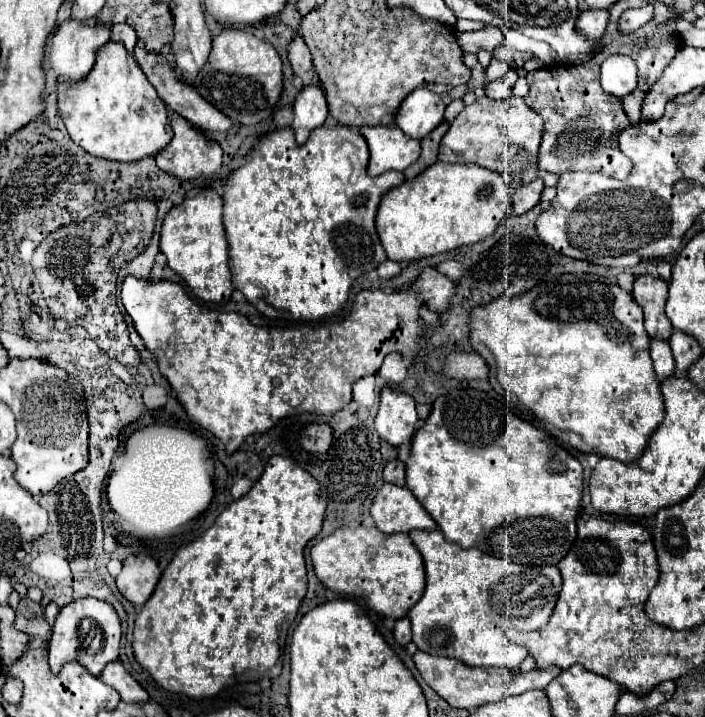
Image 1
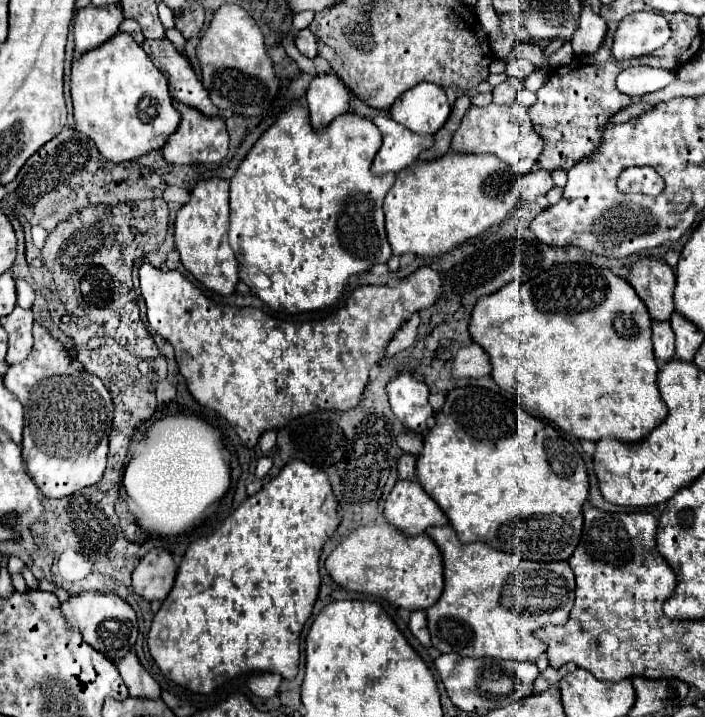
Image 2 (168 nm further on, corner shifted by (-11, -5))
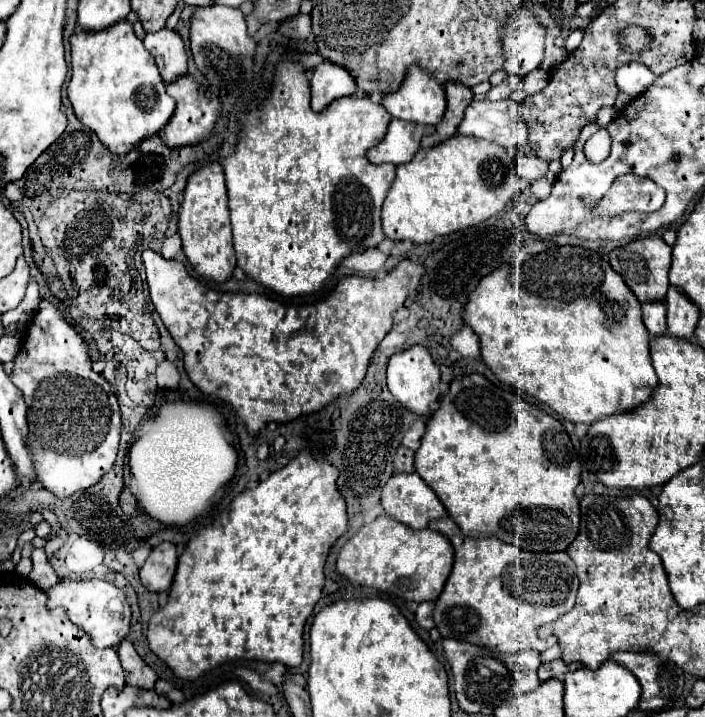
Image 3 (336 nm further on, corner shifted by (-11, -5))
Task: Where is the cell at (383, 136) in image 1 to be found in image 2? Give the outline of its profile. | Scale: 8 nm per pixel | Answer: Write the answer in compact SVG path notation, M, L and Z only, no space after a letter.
M389 115L373 117L373 123L383 133L383 145L377 151L371 171L375 175L383 173L399 173L401 169L409 167L423 149L433 145L433 135L419 135L409 131L407 127L393 121Z

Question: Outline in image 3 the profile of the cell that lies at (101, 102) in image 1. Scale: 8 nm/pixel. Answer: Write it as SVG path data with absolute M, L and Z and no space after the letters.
M127 21L115 23L115 27L99 31L99 35L83 35L83 31L73 33L71 67L73 75L67 95L73 111L115 155L127 155L131 147L143 139L157 135L173 117L175 99L167 95L155 59L143 47L143 41L135 37Z

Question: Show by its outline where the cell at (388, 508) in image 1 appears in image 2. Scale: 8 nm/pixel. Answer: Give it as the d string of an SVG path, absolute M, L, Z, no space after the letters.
M397 481L385 501L387 521L407 535L425 533L427 527L447 525L441 507L423 491L417 481Z

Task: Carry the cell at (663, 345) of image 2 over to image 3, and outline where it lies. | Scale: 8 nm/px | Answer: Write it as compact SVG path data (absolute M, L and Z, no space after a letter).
M647 303L643 307L643 321L651 337L661 337L667 333L667 321L665 321L665 305L663 303Z

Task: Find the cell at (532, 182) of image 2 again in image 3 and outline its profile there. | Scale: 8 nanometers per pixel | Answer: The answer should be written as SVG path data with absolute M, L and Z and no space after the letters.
M519 155L517 157L517 173L525 183L533 183L537 179L541 179L547 173L547 163L543 159L537 157L527 157L527 155Z

